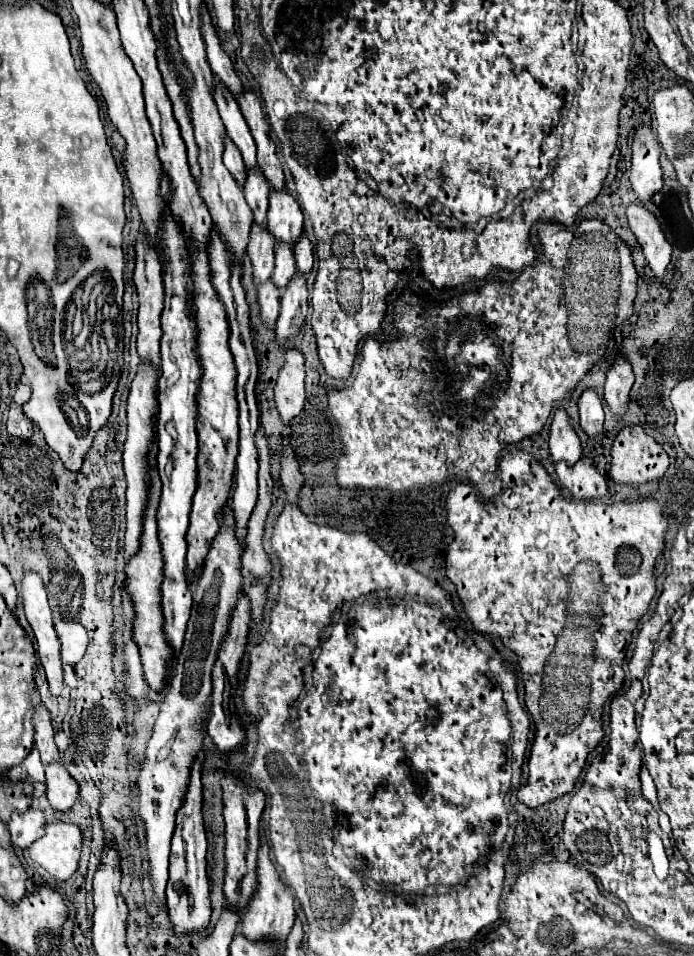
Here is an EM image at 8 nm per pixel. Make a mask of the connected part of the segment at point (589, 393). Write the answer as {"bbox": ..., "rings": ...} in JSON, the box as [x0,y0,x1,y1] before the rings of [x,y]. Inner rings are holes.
{"bbox":[577,388,603,436],"rings":[[[593,388],[583,390],[577,406],[581,416],[581,428],[587,432],[587,436],[597,436],[603,430],[603,404],[597,392]]]}

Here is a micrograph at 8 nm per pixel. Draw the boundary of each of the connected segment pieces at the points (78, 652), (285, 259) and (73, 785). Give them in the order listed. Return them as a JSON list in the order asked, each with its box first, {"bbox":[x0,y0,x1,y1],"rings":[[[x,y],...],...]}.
[{"bbox":[55,620,87,664],"rings":[[[57,620],[55,622],[57,636],[61,640],[61,660],[63,664],[77,664],[87,648],[87,630],[73,620]]]},{"bbox":[273,246,295,290],"rings":[[[275,246],[275,270],[273,270],[273,282],[285,290],[289,278],[295,274],[295,256],[293,256],[293,246]]]},{"bbox":[45,762,79,812],"rings":[[[53,762],[45,766],[45,784],[47,784],[47,798],[55,810],[67,812],[75,800],[79,798],[79,786],[67,772],[61,762]]]}]

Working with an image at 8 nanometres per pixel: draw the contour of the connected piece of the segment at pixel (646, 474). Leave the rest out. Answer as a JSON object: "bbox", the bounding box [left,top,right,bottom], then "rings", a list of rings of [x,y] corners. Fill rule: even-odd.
{"bbox":[611,426,669,484],"rings":[[[625,426],[611,448],[611,478],[621,484],[657,480],[669,466],[669,456],[661,444],[641,426]]]}

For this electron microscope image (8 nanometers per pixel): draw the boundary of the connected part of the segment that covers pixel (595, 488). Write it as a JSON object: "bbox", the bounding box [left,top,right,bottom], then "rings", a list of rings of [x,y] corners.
{"bbox":[555,456,607,500],"rings":[[[581,456],[579,464],[575,466],[567,466],[567,462],[557,462],[555,472],[561,486],[565,486],[577,500],[591,500],[607,494],[607,480],[593,466],[591,458]]]}

